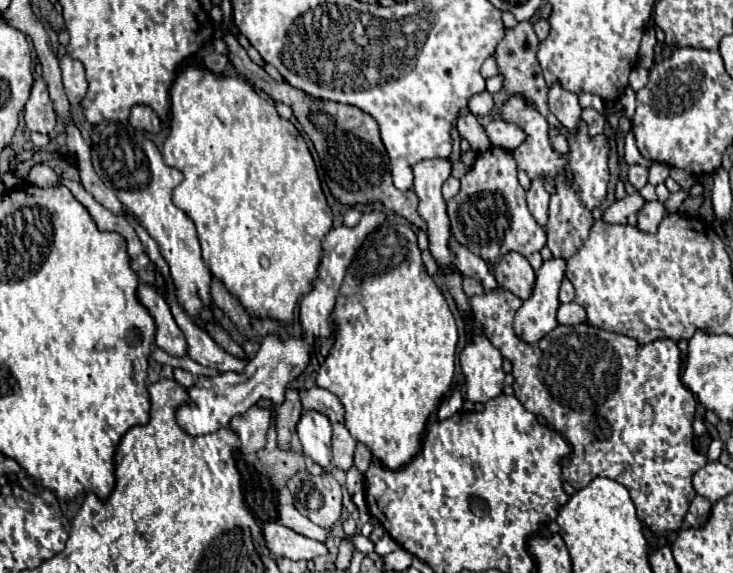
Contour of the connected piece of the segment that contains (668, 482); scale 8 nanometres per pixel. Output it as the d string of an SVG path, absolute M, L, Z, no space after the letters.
M502 288L493 289L489 293L477 295L471 299L471 309L475 321L481 325L481 333L491 341L495 349L501 351L505 359L513 363L513 389L515 397L535 415L545 417L545 421L563 435L567 427L567 443L571 453L563 463L563 479L575 489L583 489L595 477L609 477L623 487L627 487L637 517L655 531L655 535L667 535L671 531L681 529L683 515L687 513L693 497L697 495L693 489L693 473L707 465L703 454L695 451L693 445L693 415L695 415L695 397L687 385L681 381L681 359L677 343L671 339L659 339L645 347L639 347L637 341L619 335L593 329L593 339L583 341L585 333L579 335L579 327L575 327L573 341L565 339L563 329L555 329L551 335L541 341L529 345L521 341L513 329L513 317L521 307L521 299Z

